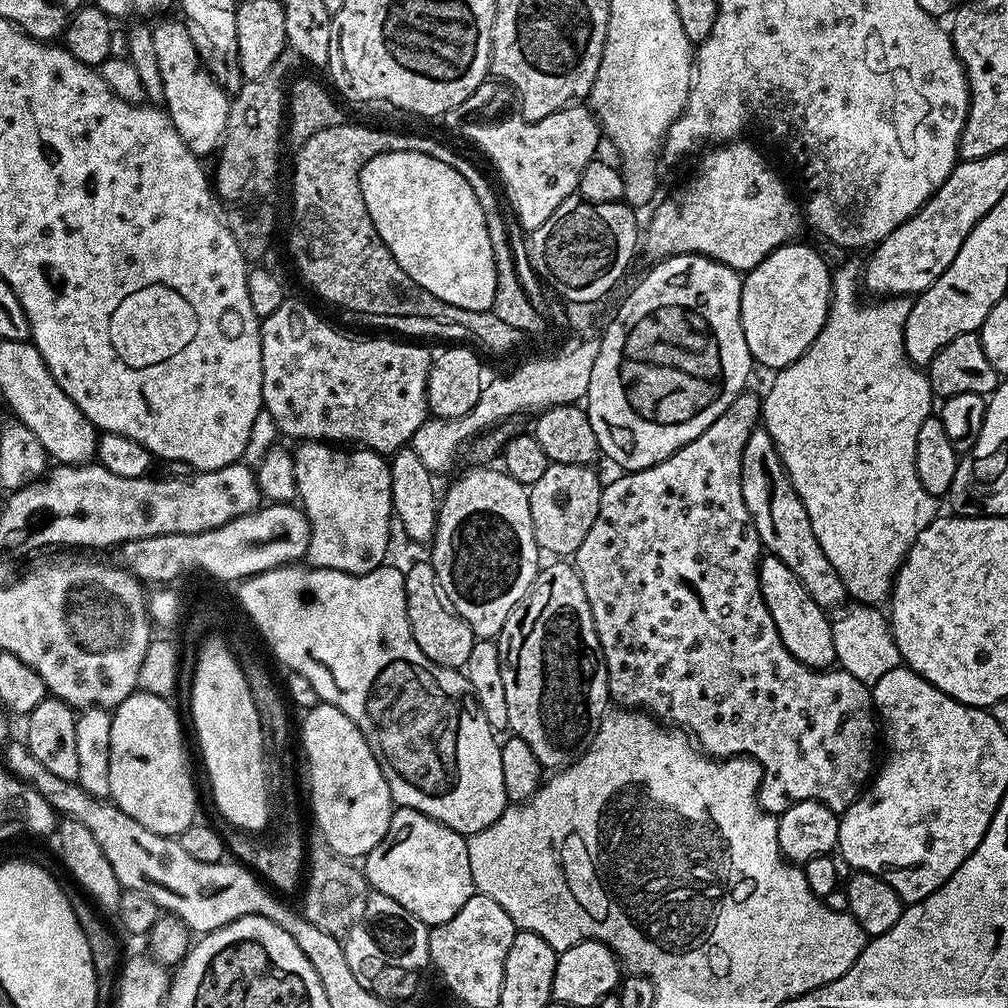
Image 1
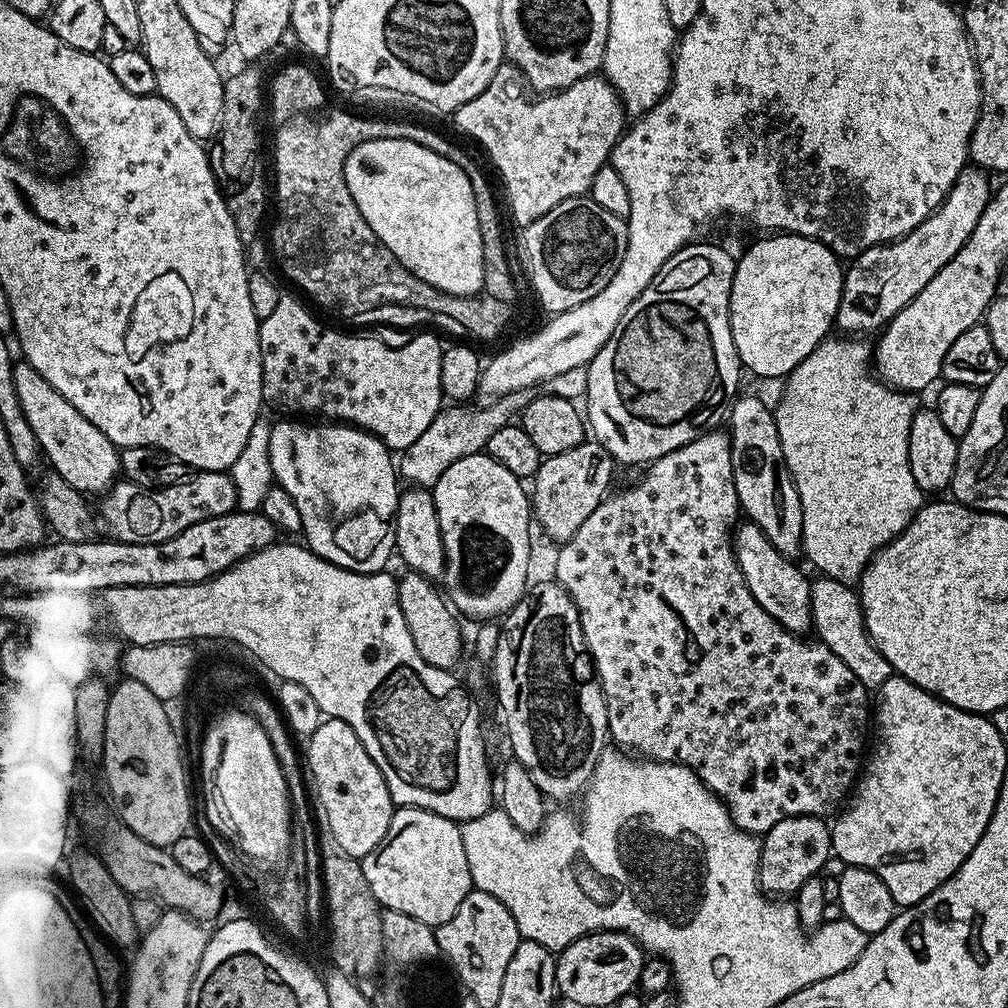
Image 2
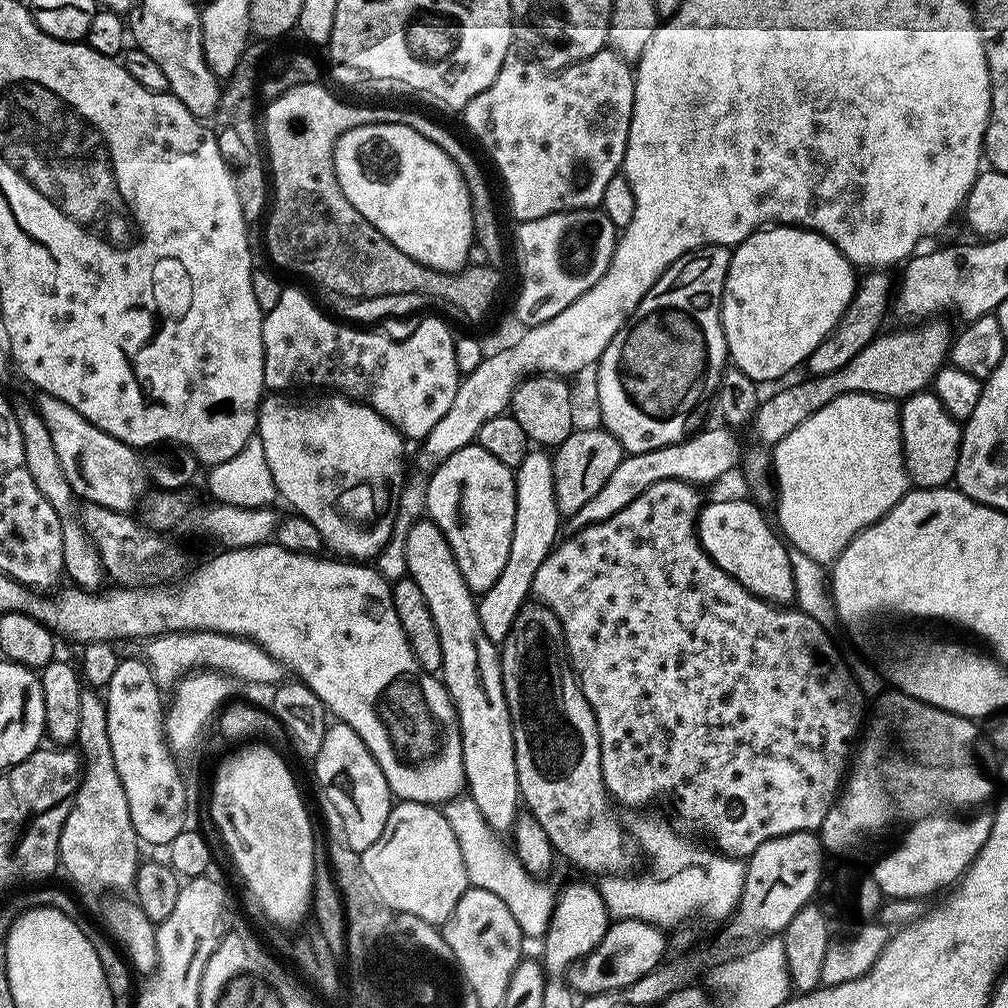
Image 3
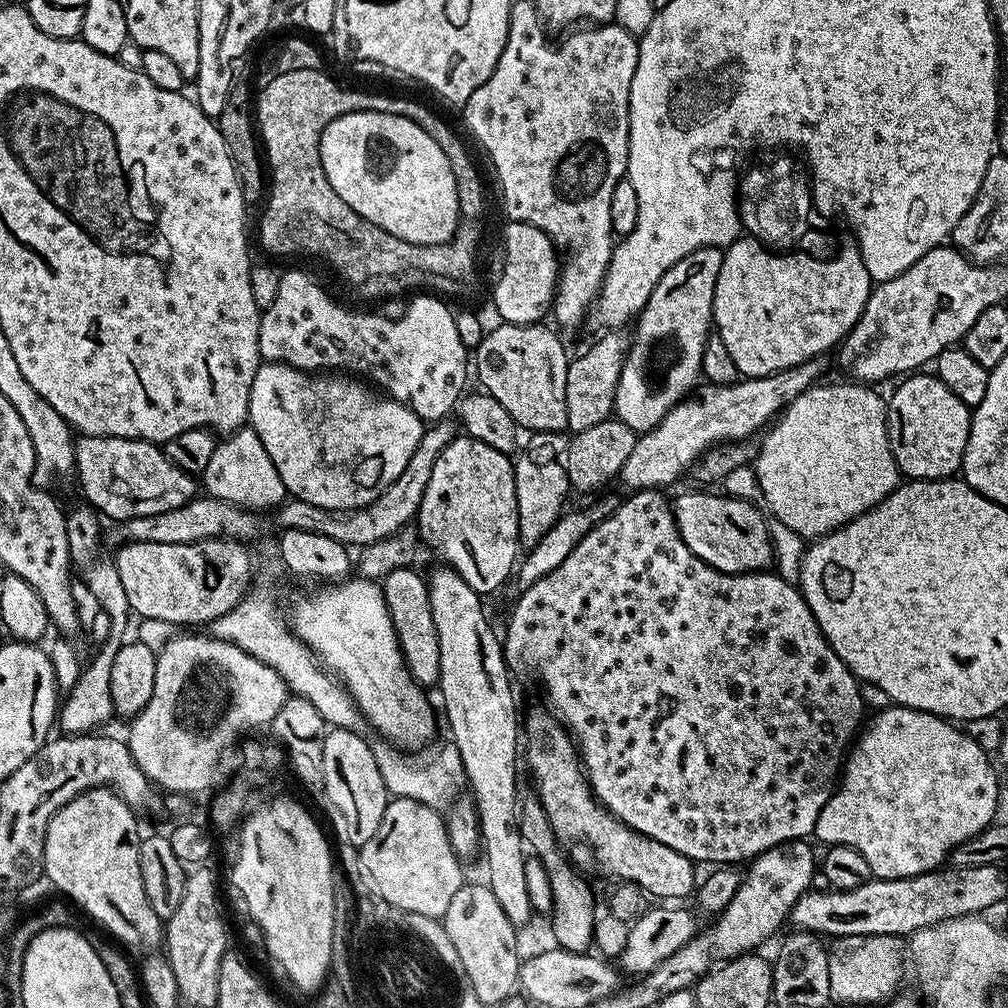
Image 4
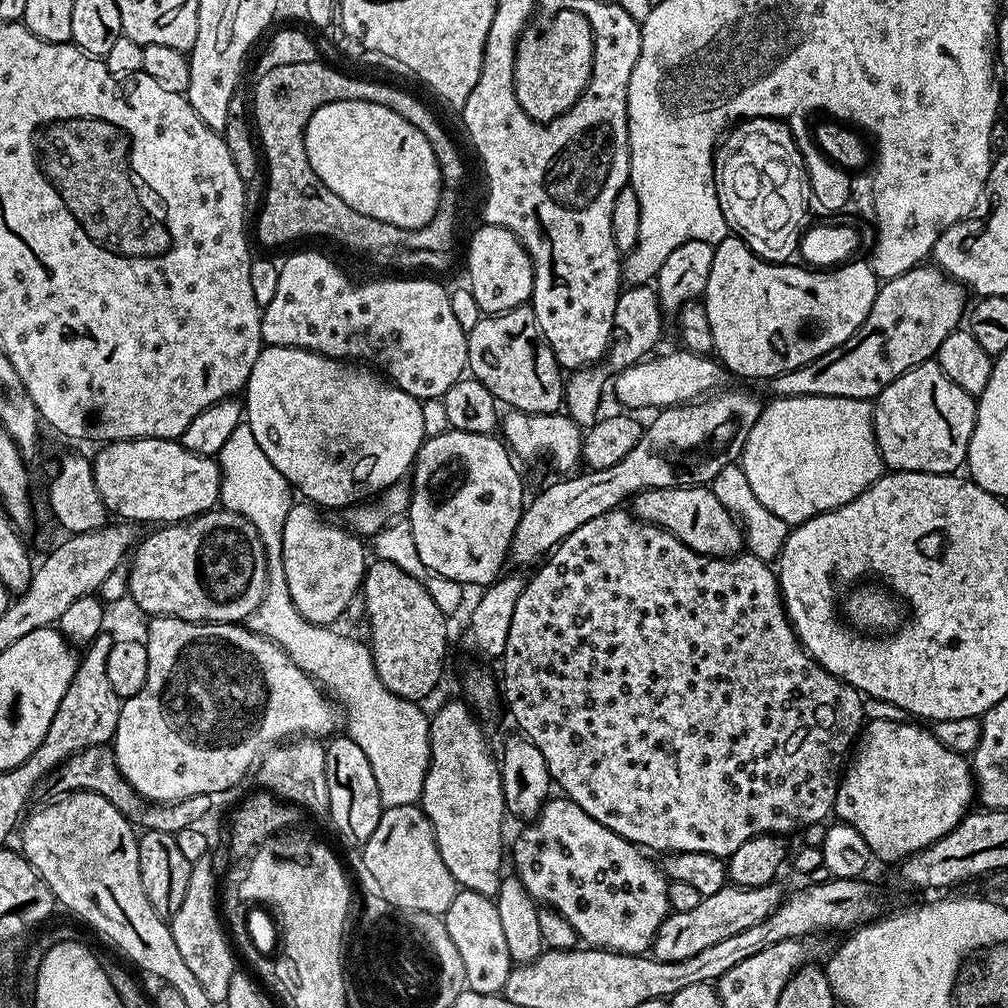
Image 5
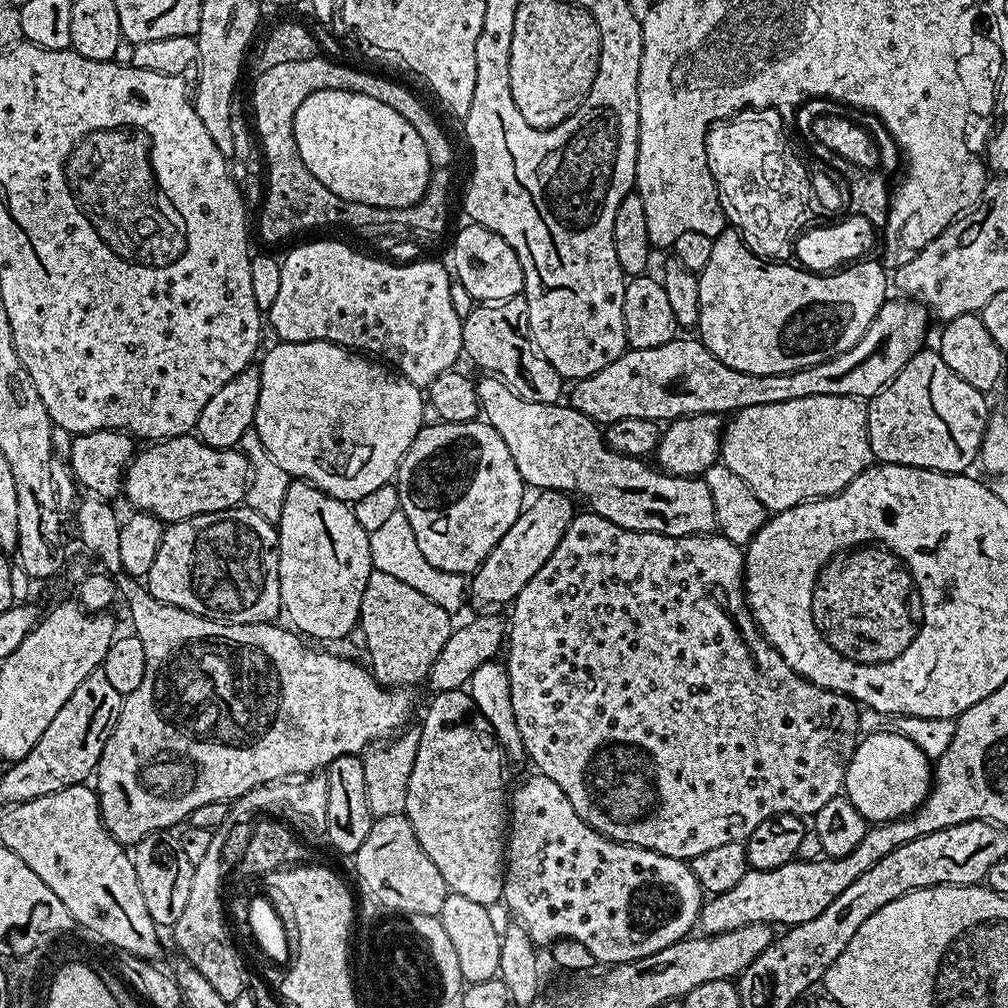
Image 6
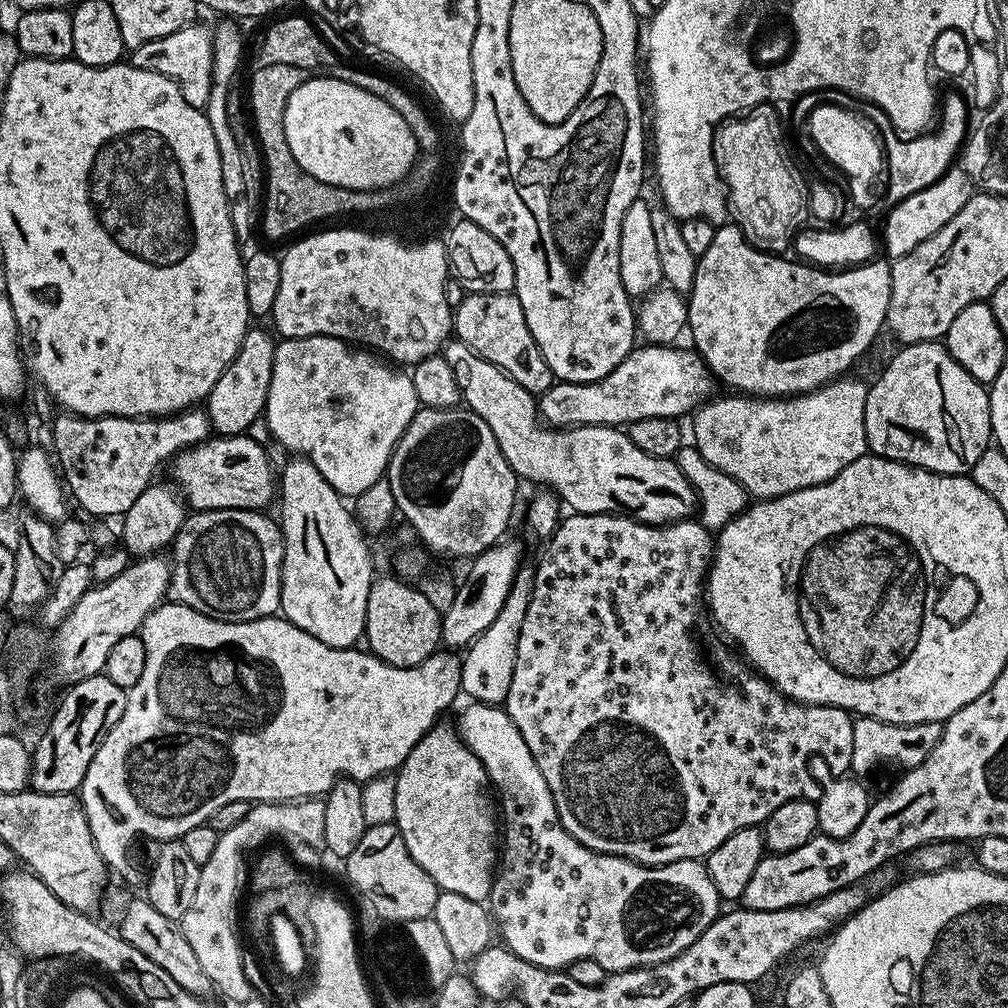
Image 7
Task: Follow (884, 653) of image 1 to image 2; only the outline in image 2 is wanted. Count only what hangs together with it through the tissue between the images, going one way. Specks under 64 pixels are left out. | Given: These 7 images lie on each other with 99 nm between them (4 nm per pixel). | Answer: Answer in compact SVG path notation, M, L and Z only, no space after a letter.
M823 574L815 578L817 580L811 581L812 628L815 635L821 644L834 650L834 654L838 654L838 658L842 658L842 662L846 662L846 666L854 670L854 678L858 678L858 682L862 682L864 688L879 690L894 673L890 662L882 658L882 654L872 645L872 640L868 637L857 589Z

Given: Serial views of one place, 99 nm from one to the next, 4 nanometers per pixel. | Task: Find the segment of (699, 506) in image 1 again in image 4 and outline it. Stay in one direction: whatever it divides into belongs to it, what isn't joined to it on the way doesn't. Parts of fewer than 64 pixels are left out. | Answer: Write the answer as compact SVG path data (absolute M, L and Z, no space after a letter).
M655 488L633 491L629 495L632 497L628 501L625 499L621 502L617 506L616 512L611 513L598 526L594 526L594 530L590 530L590 534L586 534L586 538L582 538L582 542L578 542L578 546L574 546L574 550L570 550L570 558L566 558L566 562L562 562L562 566L558 566L558 570L550 570L550 574L546 574L541 580L534 582L534 586L523 589L519 593L521 596L517 598L516 605L512 608L512 617L508 620L508 637L505 635L502 640L504 661L515 675L517 672L520 676L537 676L540 679L540 684L544 687L549 702L552 703L550 705L551 711L559 717L564 727L572 733L572 738L575 740L580 753L580 763L584 766L584 774L588 777L588 784L592 787L593 796L609 812L613 812L620 821L636 832L641 832L643 836L649 836L652 840L666 842L666 846L670 846L670 850L678 850L678 854L686 854L686 858L690 858L693 862L705 860L706 863L710 864L709 866L736 866L739 865L739 860L751 862L774 846L787 844L790 840L804 840L815 833L818 814L822 814L822 806L826 806L826 802L830 802L832 793L838 787L838 781L842 776L842 765L846 760L846 753L849 751L850 745L853 743L854 737L857 735L858 729L866 716L864 699L860 693L861 681L856 679L854 673L846 666L846 662L842 662L842 658L838 658L838 654L834 654L830 642L822 634L810 606L804 600L804 596L796 584L786 582L772 570L737 573L719 572L714 566L710 566L702 558L698 558L690 550L690 546L686 546L686 542L682 542L669 497L664 497L662 493L663 491Z

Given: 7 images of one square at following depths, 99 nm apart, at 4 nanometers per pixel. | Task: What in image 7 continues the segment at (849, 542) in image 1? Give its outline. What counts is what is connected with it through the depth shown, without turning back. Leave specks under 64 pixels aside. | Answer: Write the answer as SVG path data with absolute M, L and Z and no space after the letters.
M837 378L831 384L825 384L822 388L817 388L815 392L806 392L799 396L790 396L787 398L753 398L748 394L728 394L732 396L720 396L709 399L696 409L692 420L692 432L690 428L690 436L694 439L694 447L702 454L702 458L706 458L706 462L710 462L710 466L714 466L718 470L722 470L722 474L726 474L730 478L738 481L742 487L746 489L749 497L756 500L773 500L776 496L782 494L790 494L794 490L802 490L810 486L818 486L822 482L830 482L842 470L846 470L846 466L850 466L850 462L854 462L858 458L862 458L868 452L868 439L866 438L866 398L868 397L869 385L863 384L860 380L848 380L849 378Z

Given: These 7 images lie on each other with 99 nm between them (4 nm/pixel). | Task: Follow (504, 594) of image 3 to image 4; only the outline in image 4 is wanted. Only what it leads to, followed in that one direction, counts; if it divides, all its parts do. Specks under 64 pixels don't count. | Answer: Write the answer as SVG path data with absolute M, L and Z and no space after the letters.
M538 432L529 435L527 438L529 439L528 442L525 446L523 443L521 450L513 461L515 470L515 502L518 506L519 545L526 550L533 548L563 513L564 500L571 487L568 476L569 439L563 433L558 432Z

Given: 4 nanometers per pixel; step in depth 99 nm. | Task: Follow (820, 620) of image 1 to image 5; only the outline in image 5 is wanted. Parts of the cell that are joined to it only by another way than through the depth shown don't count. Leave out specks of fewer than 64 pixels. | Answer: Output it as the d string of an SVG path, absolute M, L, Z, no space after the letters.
M708 486L645 488L631 497L630 511L636 519L646 524L657 524L703 556L732 558L737 555L736 551L744 548L744 534L739 523L728 513L726 506L714 498L712 489Z

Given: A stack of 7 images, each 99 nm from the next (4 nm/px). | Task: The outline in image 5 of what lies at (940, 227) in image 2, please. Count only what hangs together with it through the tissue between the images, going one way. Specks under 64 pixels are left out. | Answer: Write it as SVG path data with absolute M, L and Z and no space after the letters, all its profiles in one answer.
M720 390L693 403L675 404L672 408L657 411L653 415L656 417L653 418L652 425L649 423L644 429L642 438L638 438L638 446L634 446L634 450L630 450L630 454L622 458L622 462L614 462L614 466L577 471L575 474L556 478L560 480L554 481L549 488L542 489L533 500L531 497L525 503L524 512L508 547L511 563L535 565L541 558L547 557L567 536L574 534L578 526L586 526L586 522L590 522L590 518L598 518L598 514L617 511L623 505L620 503L624 499L625 503L645 488L695 488L711 485L718 470L722 470L722 466L739 461L740 451L744 449L746 438L754 422L760 417L762 407L762 400L751 396L748 392L728 391Z

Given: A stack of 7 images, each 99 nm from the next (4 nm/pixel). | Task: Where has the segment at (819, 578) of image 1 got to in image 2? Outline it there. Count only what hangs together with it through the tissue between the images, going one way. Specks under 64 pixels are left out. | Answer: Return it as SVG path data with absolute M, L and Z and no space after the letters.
M737 395L731 401L731 408L727 427L732 446L734 490L738 494L740 511L751 523L759 526L762 534L770 538L781 554L789 558L799 557L806 531L806 510L784 461L775 415L756 396Z

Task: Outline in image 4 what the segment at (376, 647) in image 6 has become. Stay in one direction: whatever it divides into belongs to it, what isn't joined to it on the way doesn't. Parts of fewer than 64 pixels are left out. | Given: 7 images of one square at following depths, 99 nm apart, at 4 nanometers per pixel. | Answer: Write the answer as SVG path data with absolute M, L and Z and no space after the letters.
M415 567L396 569L382 581L386 606L394 622L396 637L404 655L410 674L421 686L439 685L440 651L438 650L438 630L434 626L434 614L430 614L428 585L423 575L415 572Z

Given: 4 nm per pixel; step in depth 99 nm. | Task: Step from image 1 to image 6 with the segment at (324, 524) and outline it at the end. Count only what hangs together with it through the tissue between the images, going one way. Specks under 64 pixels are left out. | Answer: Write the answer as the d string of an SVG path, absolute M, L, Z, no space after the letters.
M325 340L298 342L297 344L276 342L273 345L273 348L268 353L266 353L267 351L263 353L263 356L265 355L264 361L262 361L262 356L258 364L260 389L258 390L258 410L256 411L254 425L254 431L258 434L258 438L262 438L262 446L266 446L270 458L274 458L274 462L278 462L278 466L282 466L282 470L286 470L289 478L305 480L306 483L313 484L318 490L322 490L326 494L345 502L364 500L367 496L374 495L379 488L384 488L387 484L389 487L393 483L396 471L406 454L406 450L410 450L410 442L414 442L418 430L423 428L426 423L426 417L424 417L424 408L426 412L425 393L413 386L405 376L393 371L391 367L385 366L367 355L354 352L351 348L343 348Z

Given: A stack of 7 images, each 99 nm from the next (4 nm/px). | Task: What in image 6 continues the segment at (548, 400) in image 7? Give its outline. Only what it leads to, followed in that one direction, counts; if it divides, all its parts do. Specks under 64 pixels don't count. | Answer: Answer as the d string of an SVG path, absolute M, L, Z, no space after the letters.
M915 298L885 299L884 305L874 314L874 322L866 326L866 334L850 350L830 358L826 362L818 362L814 366L799 368L793 372L782 374L746 374L742 370L734 370L726 366L699 339L682 340L675 338L665 345L654 349L625 350L610 366L598 370L598 374L588 376L584 380L575 381L571 385L571 407L578 409L583 416L588 416L601 426L618 422L622 418L650 418L657 422L680 420L684 416L701 416L714 414L720 416L735 414L741 408L750 406L774 406L774 402L794 402L794 398L810 398L811 396L855 396L871 398L877 396L882 389L914 358L916 352L925 347L924 339L928 336L928 320L930 313Z

